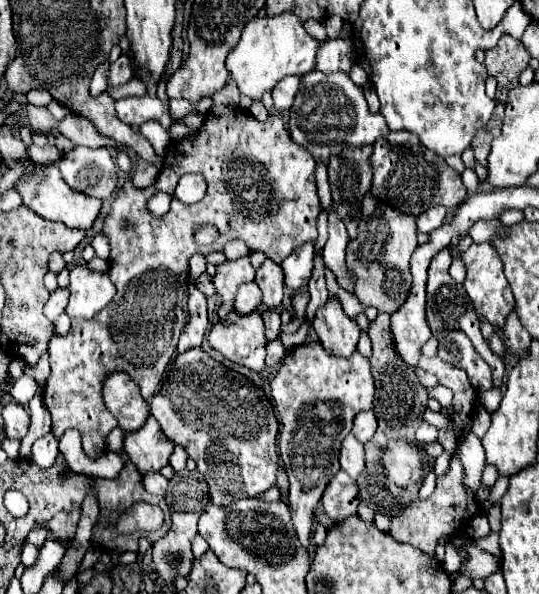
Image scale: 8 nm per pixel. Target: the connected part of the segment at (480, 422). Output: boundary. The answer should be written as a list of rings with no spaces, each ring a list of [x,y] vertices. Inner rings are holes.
[[[479,406],[475,412],[473,412],[473,434],[475,436],[485,436],[485,432],[489,430],[489,424],[491,424],[491,414]]]

